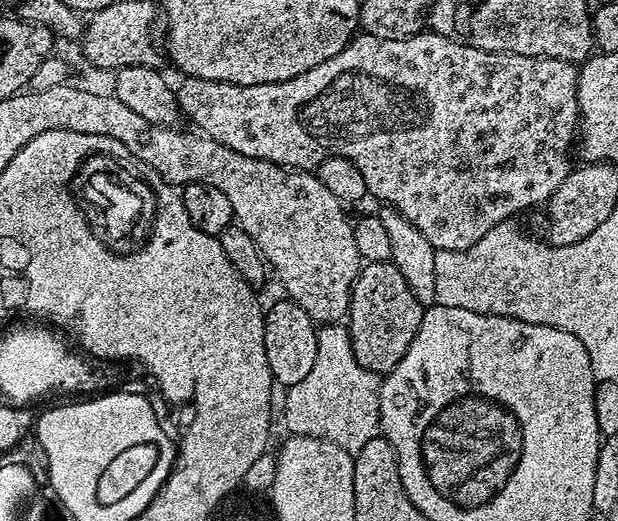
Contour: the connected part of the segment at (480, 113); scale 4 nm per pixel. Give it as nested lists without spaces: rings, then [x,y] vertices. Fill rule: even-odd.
[[[422,31],[407,39],[379,39],[375,35],[362,32],[354,36],[339,55],[331,55],[331,59],[323,59],[319,67],[311,67],[311,71],[303,71],[303,75],[295,75],[295,79],[287,79],[279,83],[259,83],[258,85],[236,85],[226,81],[212,81],[198,77],[185,77],[180,89],[176,90],[177,104],[181,106],[184,120],[190,121],[194,130],[204,136],[215,139],[215,143],[223,143],[223,147],[231,147],[231,151],[239,151],[239,155],[247,155],[251,159],[263,159],[267,163],[282,165],[285,169],[313,171],[324,163],[326,157],[350,157],[359,167],[363,179],[369,188],[368,196],[378,197],[386,206],[398,209],[399,212],[427,238],[433,248],[443,251],[463,251],[491,227],[516,218],[517,213],[529,209],[532,205],[544,206],[550,195],[567,179],[571,168],[569,162],[569,144],[574,144],[579,133],[579,114],[577,112],[577,78],[579,69],[574,62],[550,57],[532,57],[531,55],[511,55],[476,49],[463,41],[452,41],[432,31]]]

